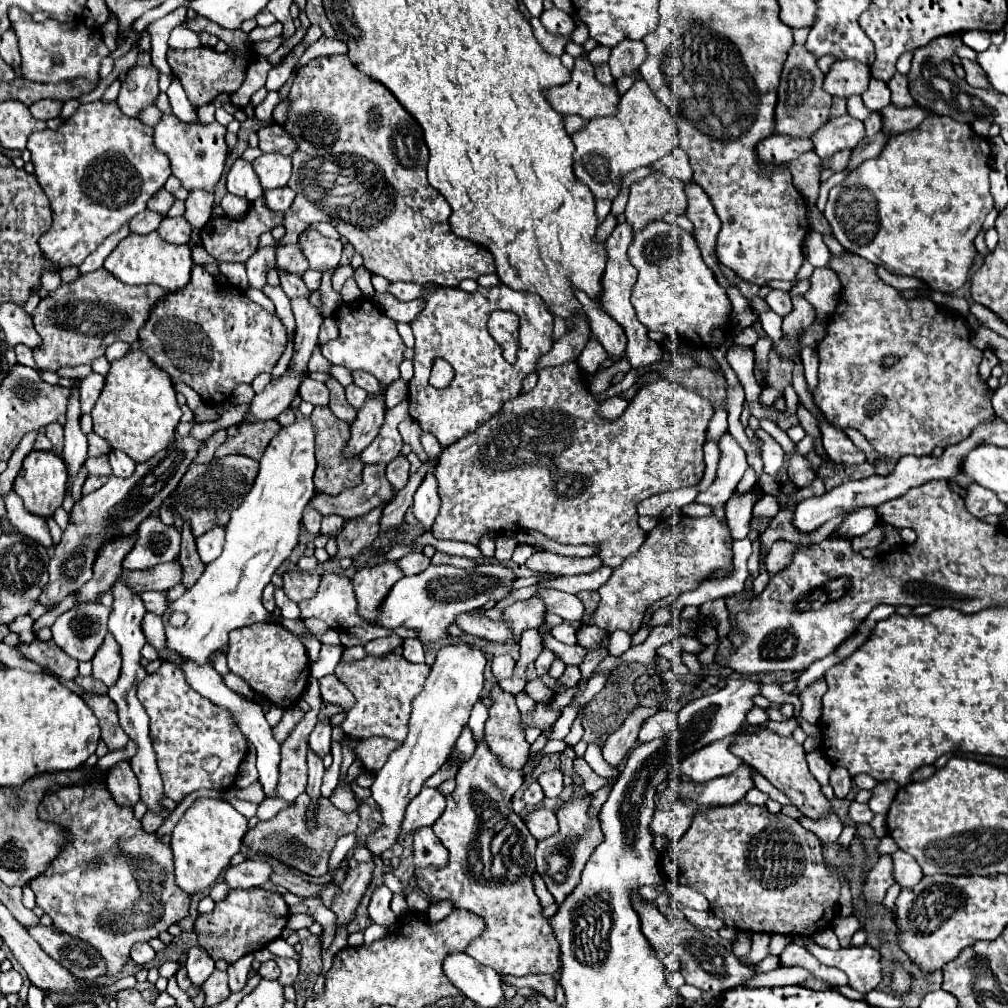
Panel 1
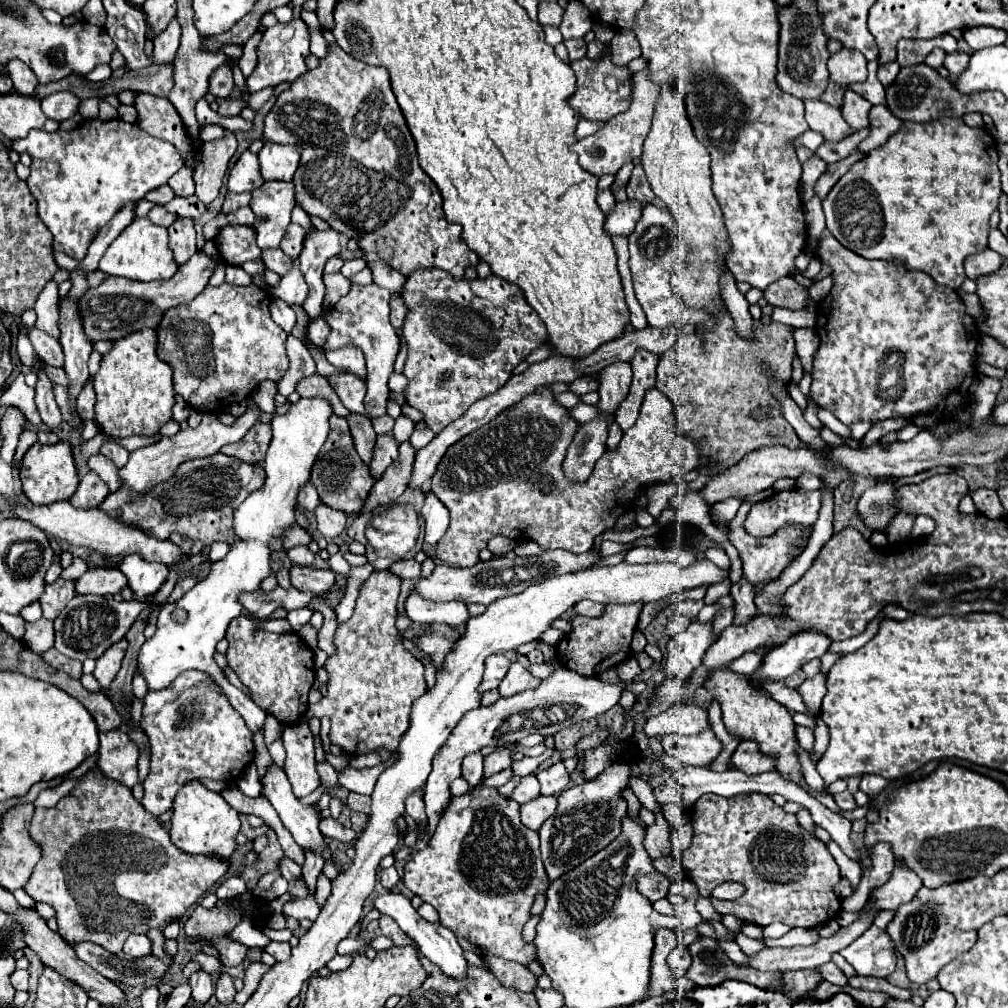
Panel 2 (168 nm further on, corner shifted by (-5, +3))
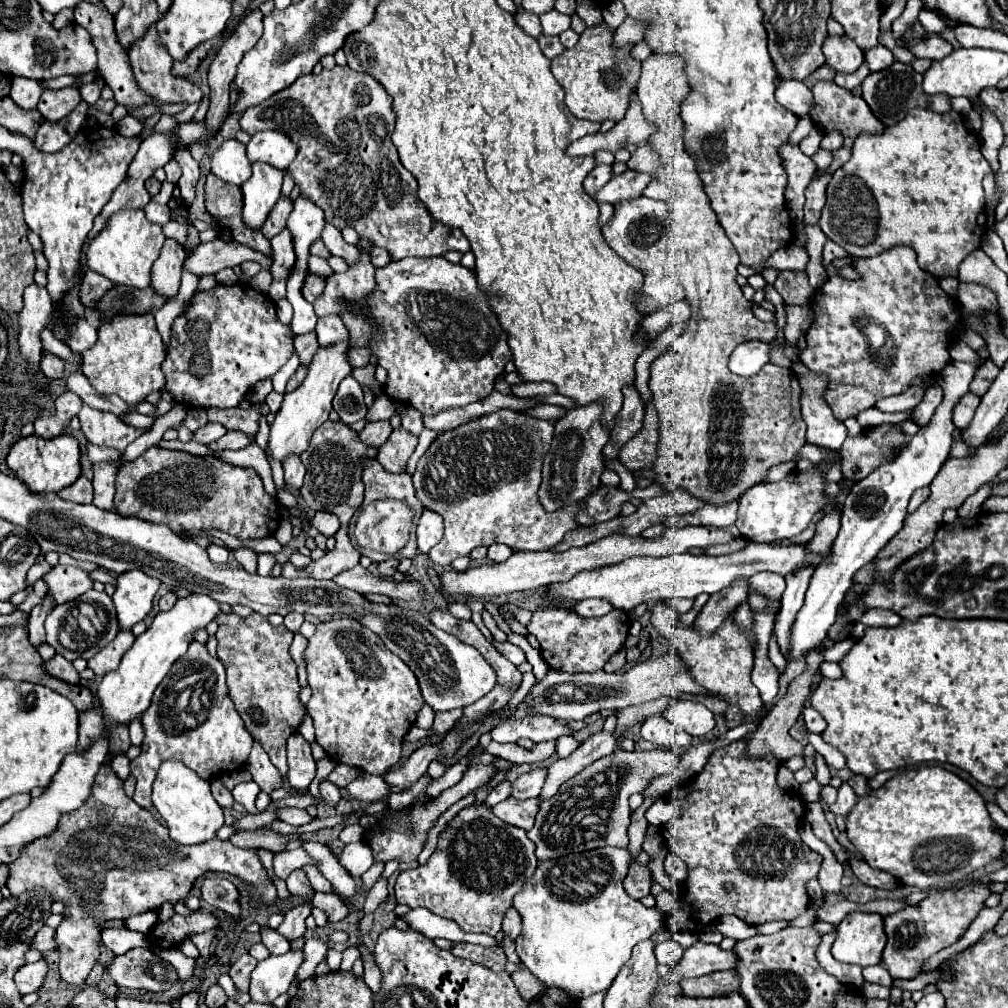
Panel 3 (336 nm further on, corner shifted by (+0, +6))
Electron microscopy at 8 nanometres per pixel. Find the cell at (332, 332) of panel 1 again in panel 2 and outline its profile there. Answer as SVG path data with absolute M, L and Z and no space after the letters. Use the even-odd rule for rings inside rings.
M319 318L317 322L311 322L311 324L309 324L309 328L307 328L307 338L309 338L311 344L315 344L317 348L323 348L329 332L331 332L331 330L327 328L327 322L325 322L323 318Z

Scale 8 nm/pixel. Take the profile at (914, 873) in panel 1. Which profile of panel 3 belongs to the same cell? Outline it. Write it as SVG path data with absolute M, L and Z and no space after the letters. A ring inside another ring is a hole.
M836 927L822 937L822 941L820 941L820 945L818 945L818 951L816 951L818 963L822 965L822 969L826 969L826 973L838 977L838 981L842 981L842 985L860 987L862 983L864 983L862 967L859 965L840 963L840 961L836 961L836 959L832 957L830 949L832 949L834 937L836 937Z

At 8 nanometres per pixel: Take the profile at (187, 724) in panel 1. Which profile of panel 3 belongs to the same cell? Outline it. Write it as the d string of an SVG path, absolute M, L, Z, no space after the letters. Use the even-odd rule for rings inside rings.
M192 641L188 653L172 665L170 675L158 685L152 703L146 713L142 713L140 721L146 737L142 753L130 763L130 773L136 777L134 801L144 809L154 807L150 803L150 789L162 761L182 761L202 779L210 779L220 771L232 773L246 767L252 737L246 733L246 727L228 697L222 661L210 657L206 645L198 641Z

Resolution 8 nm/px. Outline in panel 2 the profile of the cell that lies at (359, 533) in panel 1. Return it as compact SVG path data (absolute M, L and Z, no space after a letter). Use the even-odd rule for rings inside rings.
M409 442L399 444L399 458L375 482L363 510L373 510L377 506L385 506L389 502L395 502L401 496L403 488L407 488L409 482L411 482L411 470L413 470L415 452L417 450Z

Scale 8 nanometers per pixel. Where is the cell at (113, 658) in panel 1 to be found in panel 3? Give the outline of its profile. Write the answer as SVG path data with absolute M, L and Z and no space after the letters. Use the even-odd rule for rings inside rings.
M120 631L112 643L108 643L104 649L100 649L100 653L96 653L92 659L88 659L88 667L98 677L104 677L108 671L118 667L122 655L132 647L134 639L136 637L132 635L132 631Z

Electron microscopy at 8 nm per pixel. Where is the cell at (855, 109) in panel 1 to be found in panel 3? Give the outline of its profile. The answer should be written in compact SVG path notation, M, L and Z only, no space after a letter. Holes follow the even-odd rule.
M826 133L824 139L822 139L822 147L830 149L830 151L836 151L836 149L842 147L842 141L844 141L842 133Z

